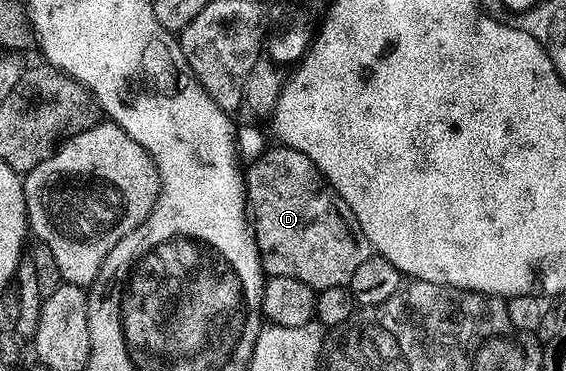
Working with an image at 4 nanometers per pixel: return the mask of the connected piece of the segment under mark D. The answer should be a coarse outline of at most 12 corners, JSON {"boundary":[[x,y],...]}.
{"boundary":[[303,152],[248,163],[268,277],[348,284],[369,241]]}

